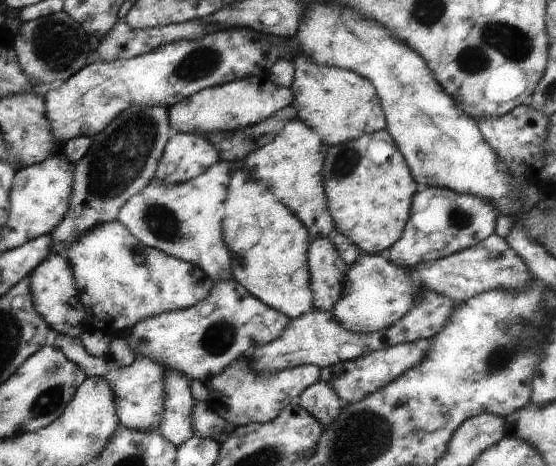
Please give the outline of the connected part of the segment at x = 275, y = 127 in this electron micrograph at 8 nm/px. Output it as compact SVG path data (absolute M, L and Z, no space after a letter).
M290 105L277 111L273 116L267 117L264 121L247 128L240 128L233 132L205 132L205 130L199 129L193 134L204 137L215 147L220 160L232 163L247 157L248 153L274 141L274 138L282 133L286 122L296 118L297 111L294 106Z

